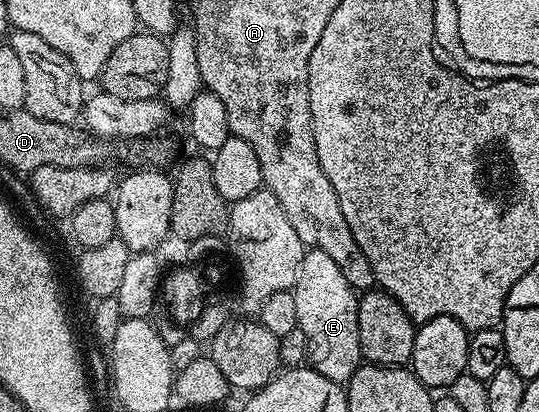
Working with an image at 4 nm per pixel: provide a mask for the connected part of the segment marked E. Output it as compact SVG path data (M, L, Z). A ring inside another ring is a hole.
M313 249L307 250L300 261L300 273L296 277L294 286L292 288L294 296L296 297L296 317L298 318L298 330L304 333L306 338L306 358L308 365L316 373L320 373L324 377L328 377L328 381L333 383L341 383L343 385L349 384L350 378L356 374L358 368L363 366L364 360L362 358L362 350L360 349L360 325L358 324L358 300L359 296L356 294L354 287L348 285L348 277L344 277L344 273L340 273L340 268L336 265L336 261L332 261L332 257L328 257L328 253L323 251L316 251Z

